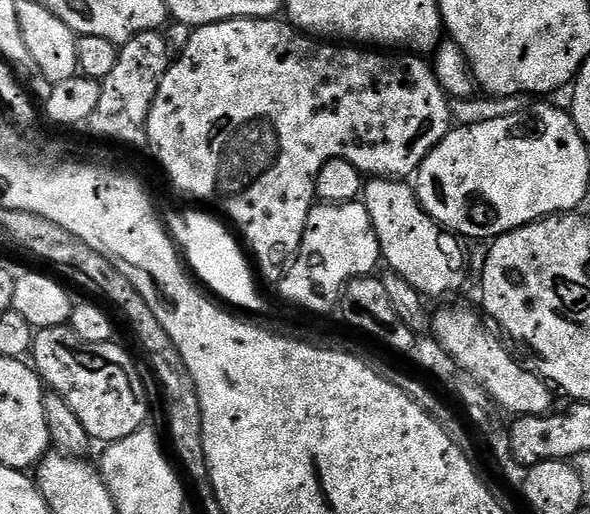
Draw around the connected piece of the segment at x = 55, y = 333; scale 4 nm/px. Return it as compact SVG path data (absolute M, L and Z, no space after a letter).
M68 325L41 327L35 332L30 352L36 374L74 409L74 417L82 421L89 440L97 439L100 445L122 441L149 422L148 395L140 371L118 343L87 343Z

